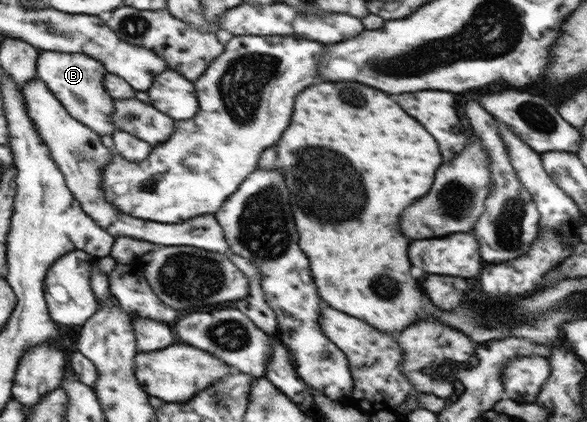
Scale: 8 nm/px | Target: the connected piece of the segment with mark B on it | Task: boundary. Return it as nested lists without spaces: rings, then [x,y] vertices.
[[[39,51],[37,76],[47,83],[52,95],[84,126],[91,127],[96,134],[112,135],[116,131],[114,123],[110,121],[110,114],[114,112],[114,99],[107,94],[103,85],[106,73],[102,62],[86,54]]]

